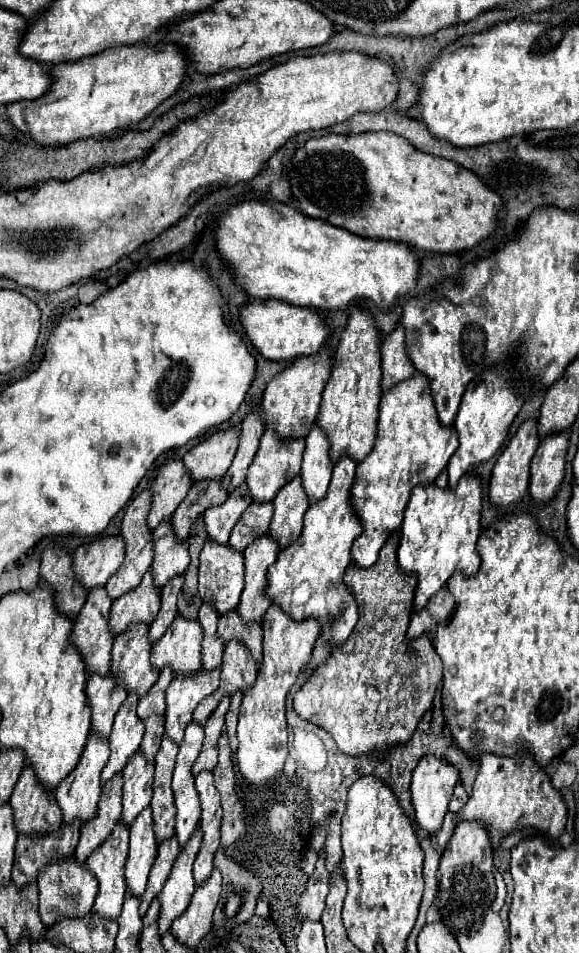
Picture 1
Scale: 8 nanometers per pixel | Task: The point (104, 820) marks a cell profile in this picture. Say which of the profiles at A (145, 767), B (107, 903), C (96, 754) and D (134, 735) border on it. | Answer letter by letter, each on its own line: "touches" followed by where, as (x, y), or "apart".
A: touches (122, 794)
B: touches (104, 840)
C: touches (96, 806)
D: touches (112, 776)

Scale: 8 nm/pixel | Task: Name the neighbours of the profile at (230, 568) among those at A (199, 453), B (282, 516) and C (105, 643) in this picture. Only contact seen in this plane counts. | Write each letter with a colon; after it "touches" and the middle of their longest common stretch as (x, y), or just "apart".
A: apart
B: apart
C: apart

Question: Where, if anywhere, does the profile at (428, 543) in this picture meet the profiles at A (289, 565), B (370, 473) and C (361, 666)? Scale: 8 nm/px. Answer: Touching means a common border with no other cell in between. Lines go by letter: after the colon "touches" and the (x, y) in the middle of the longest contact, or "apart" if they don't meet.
A: apart
B: touches (409, 499)
C: touches (405, 573)

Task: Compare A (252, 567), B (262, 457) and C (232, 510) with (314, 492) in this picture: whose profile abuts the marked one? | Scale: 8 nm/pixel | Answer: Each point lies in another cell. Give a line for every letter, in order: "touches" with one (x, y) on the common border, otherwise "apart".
A: apart
B: touches (302, 455)
C: apart

